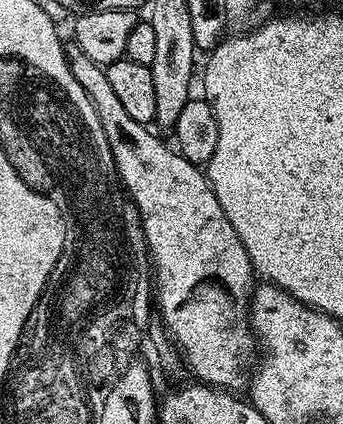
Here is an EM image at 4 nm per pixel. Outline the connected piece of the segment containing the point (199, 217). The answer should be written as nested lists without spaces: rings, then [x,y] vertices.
[[[68,46],[66,53],[73,77],[77,77],[77,85],[81,85],[81,89],[85,89],[85,93],[89,93],[89,101],[93,101],[93,109],[97,109],[97,118],[101,120],[101,129],[105,129],[105,139],[109,141],[109,149],[113,153],[115,172],[119,174],[119,181],[122,183],[124,191],[127,192],[127,198],[135,204],[139,214],[137,223],[145,233],[149,263],[153,268],[153,303],[157,308],[157,315],[159,311],[160,317],[163,318],[161,320],[162,326],[165,328],[171,342],[181,352],[182,362],[186,366],[187,363],[191,366],[191,371],[195,374],[194,378],[198,382],[208,387],[218,387],[232,393],[242,392],[242,387],[244,390],[248,386],[249,372],[253,367],[251,350],[256,350],[257,347],[257,340],[249,326],[249,308],[251,306],[251,297],[254,295],[257,286],[257,272],[251,263],[249,253],[245,253],[245,245],[241,245],[241,237],[237,237],[237,229],[233,229],[233,225],[229,225],[229,217],[225,217],[225,209],[221,209],[221,204],[217,202],[217,197],[213,193],[211,183],[208,181],[206,174],[196,164],[190,163],[184,155],[180,155],[170,142],[167,142],[168,144],[162,143],[151,132],[152,128],[148,124],[133,121],[133,117],[129,117],[129,113],[125,113],[125,108],[121,106],[120,99],[117,98],[115,91],[109,85],[109,77],[106,70],[100,64],[89,61],[89,57],[85,57],[85,53],[81,53],[81,49],[77,46]]]

